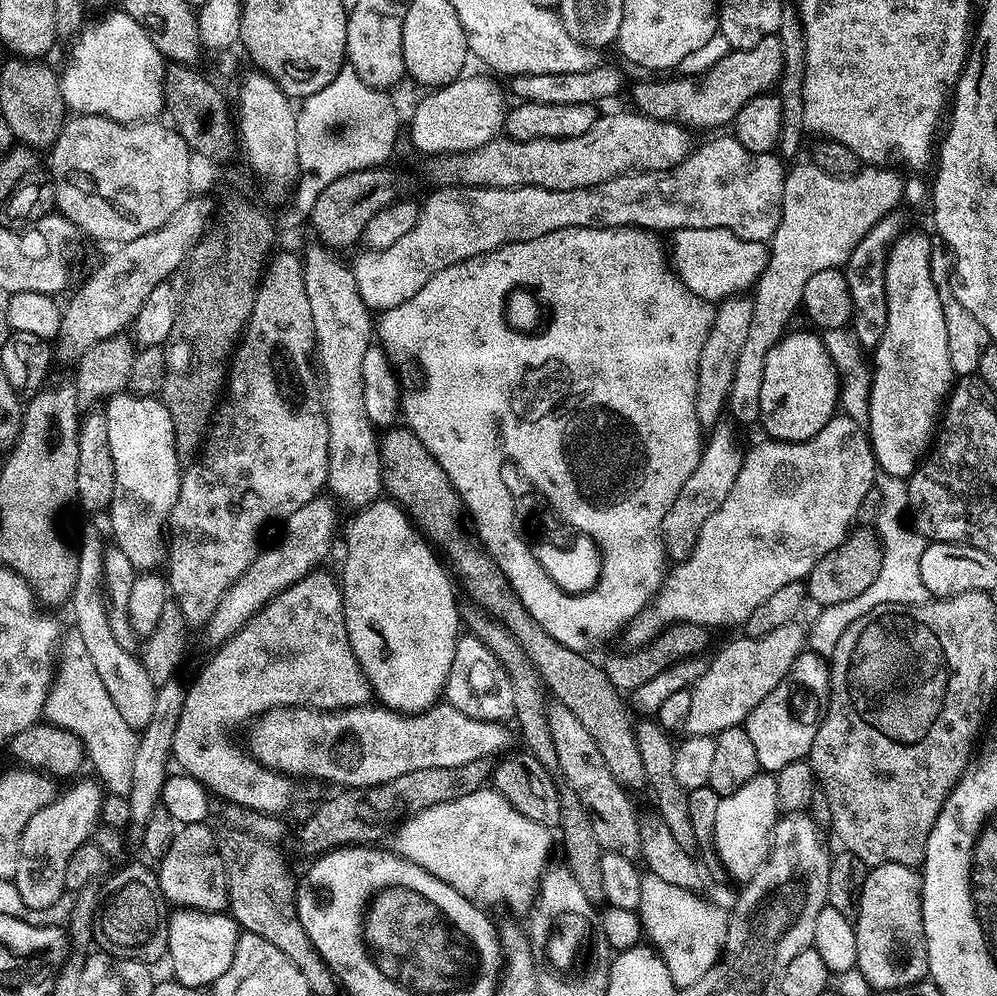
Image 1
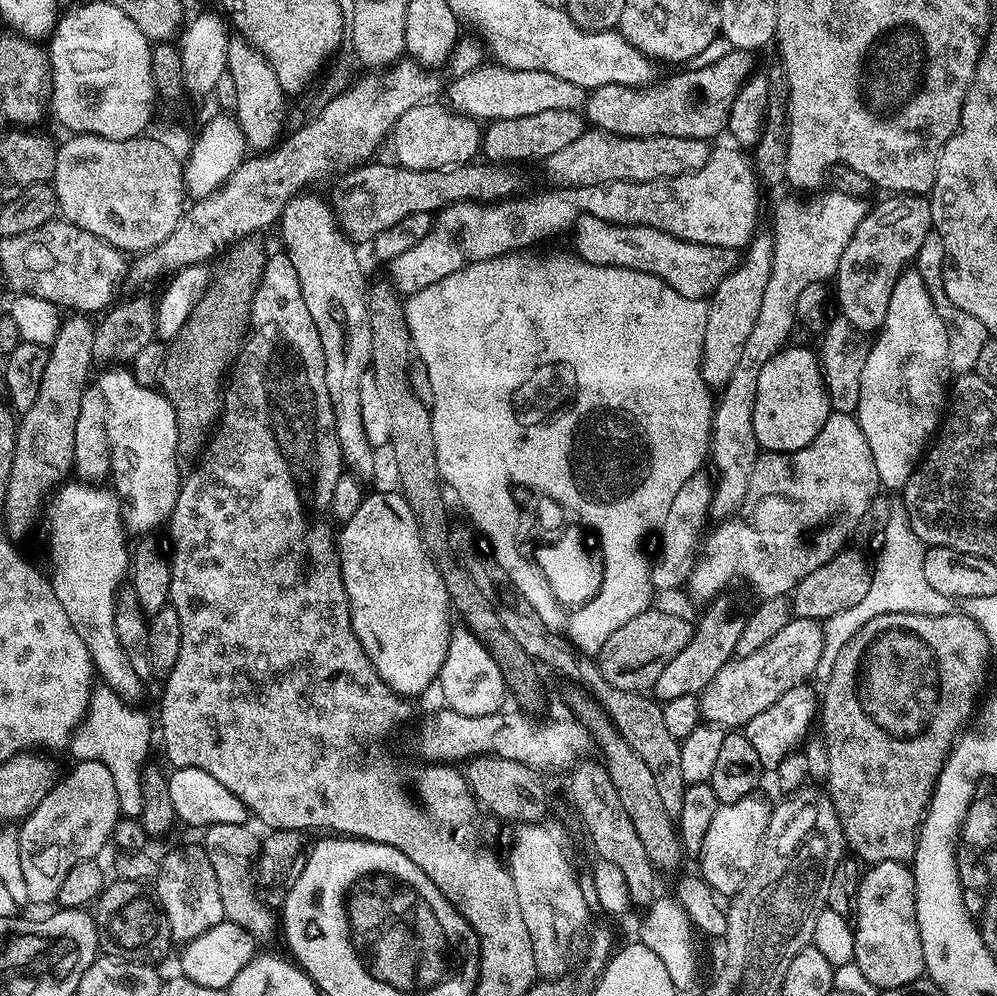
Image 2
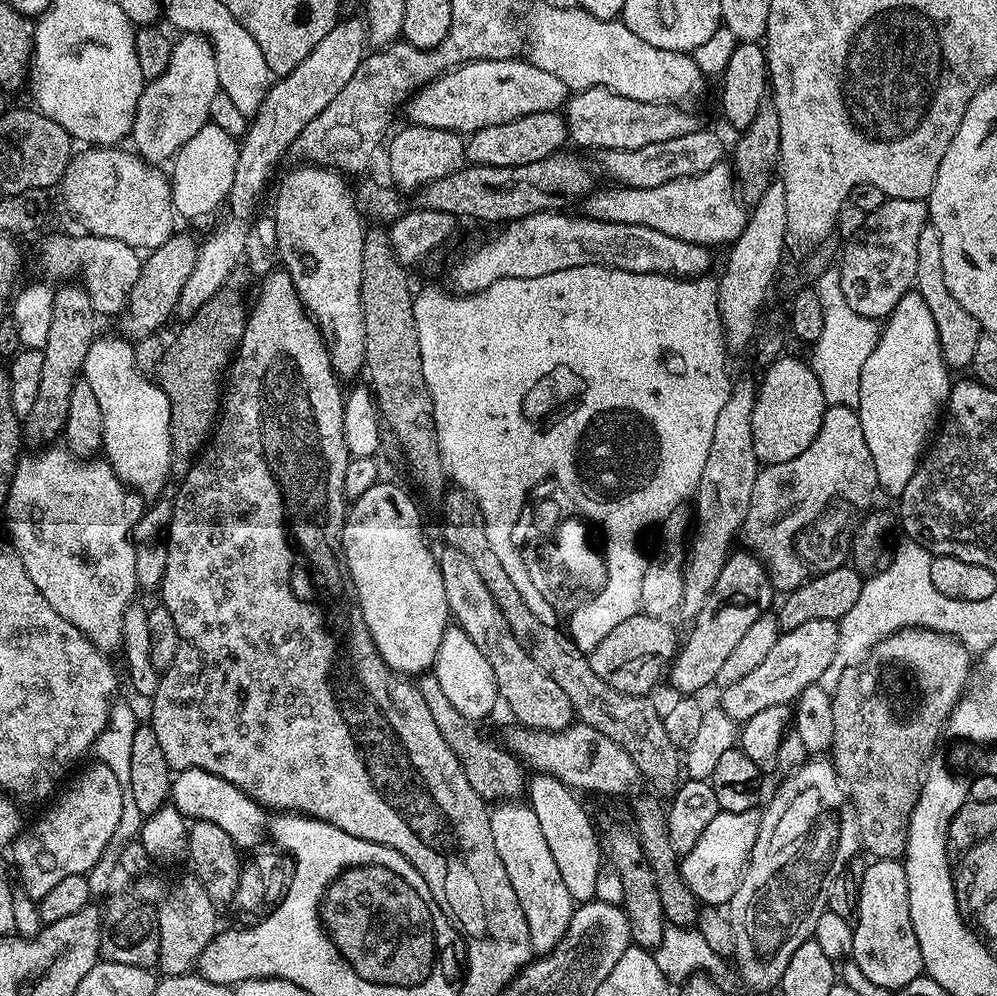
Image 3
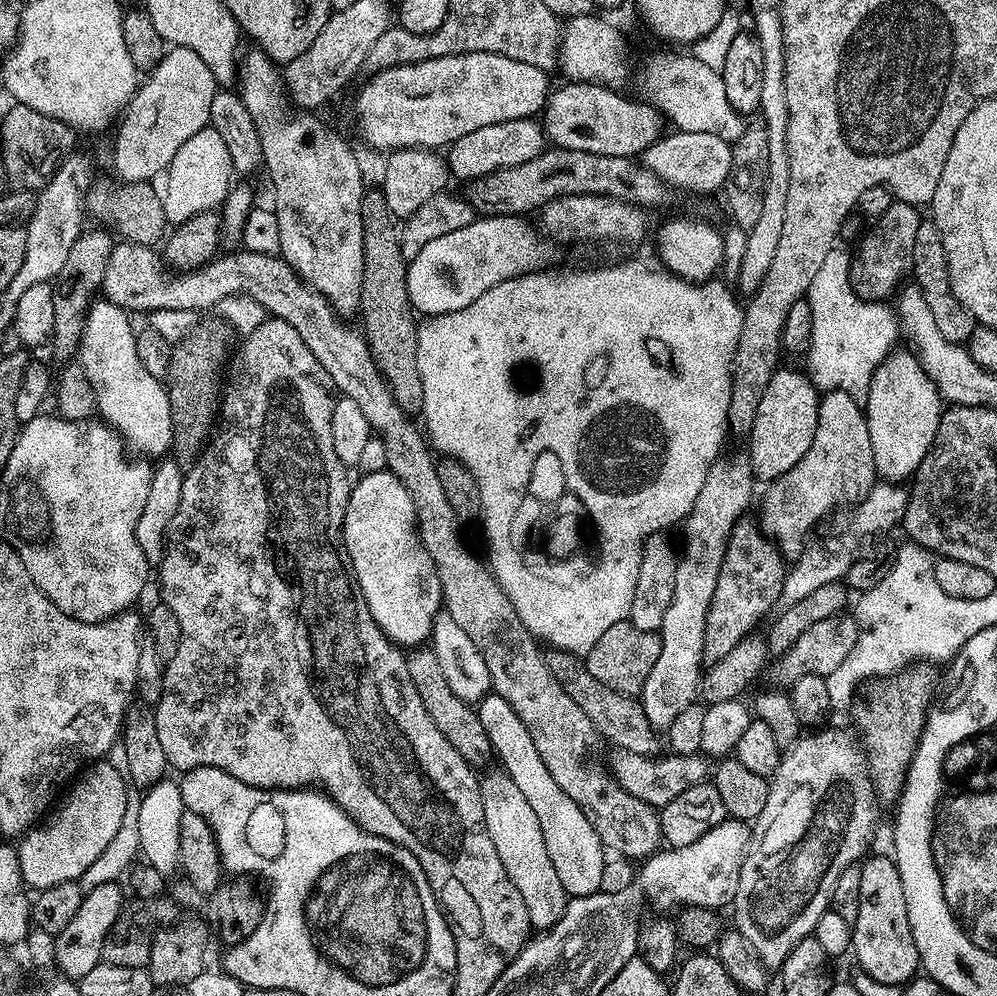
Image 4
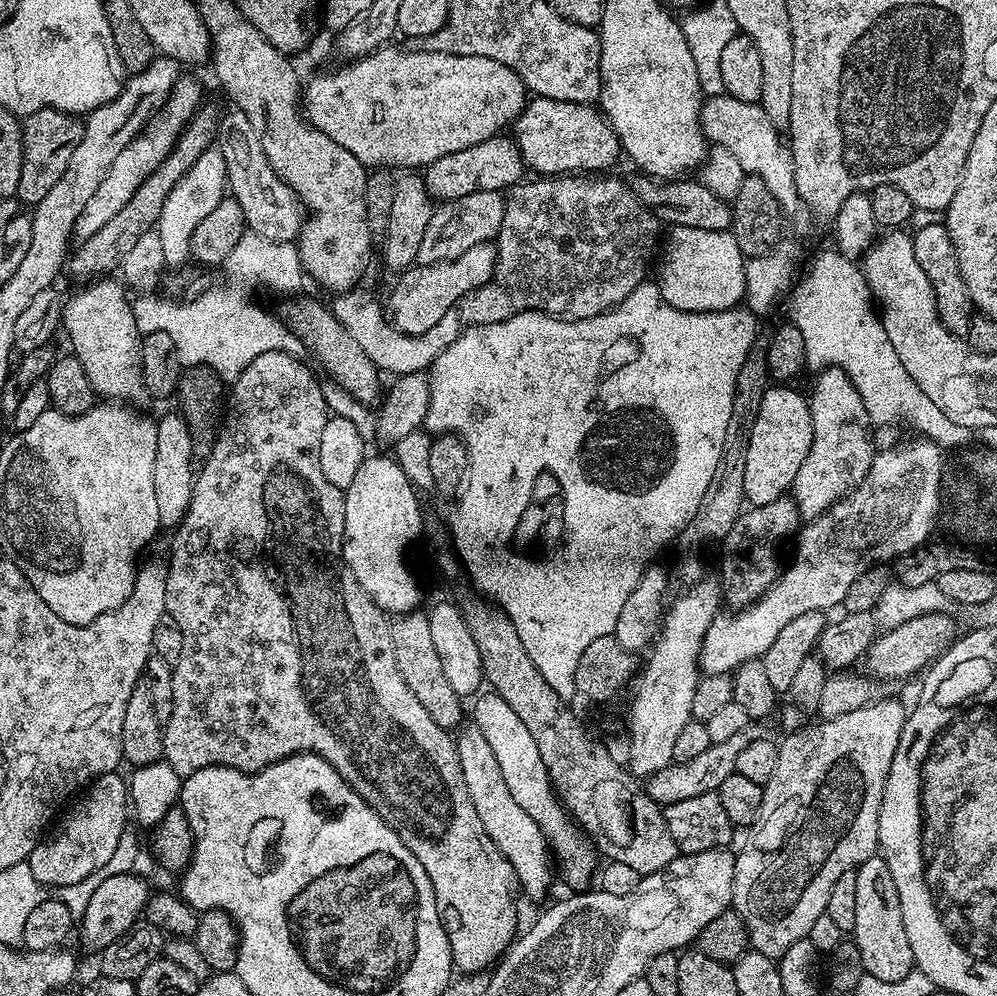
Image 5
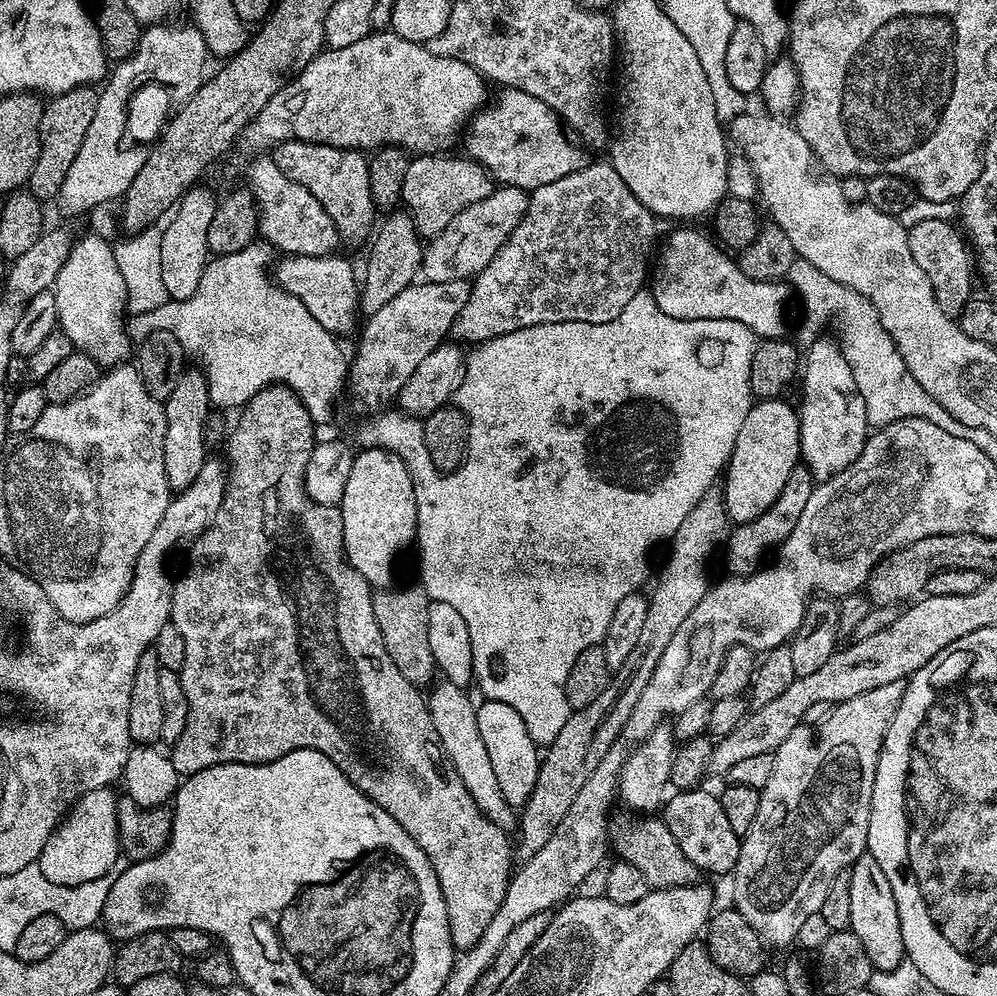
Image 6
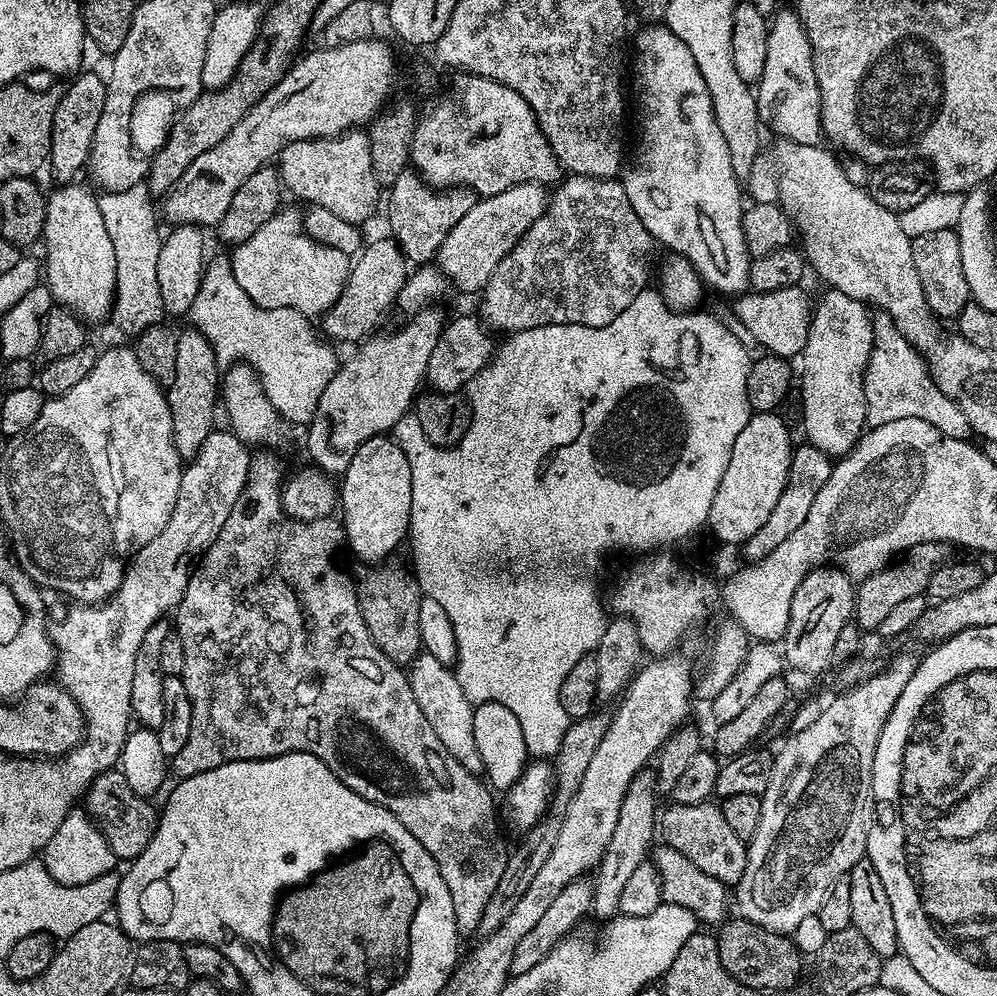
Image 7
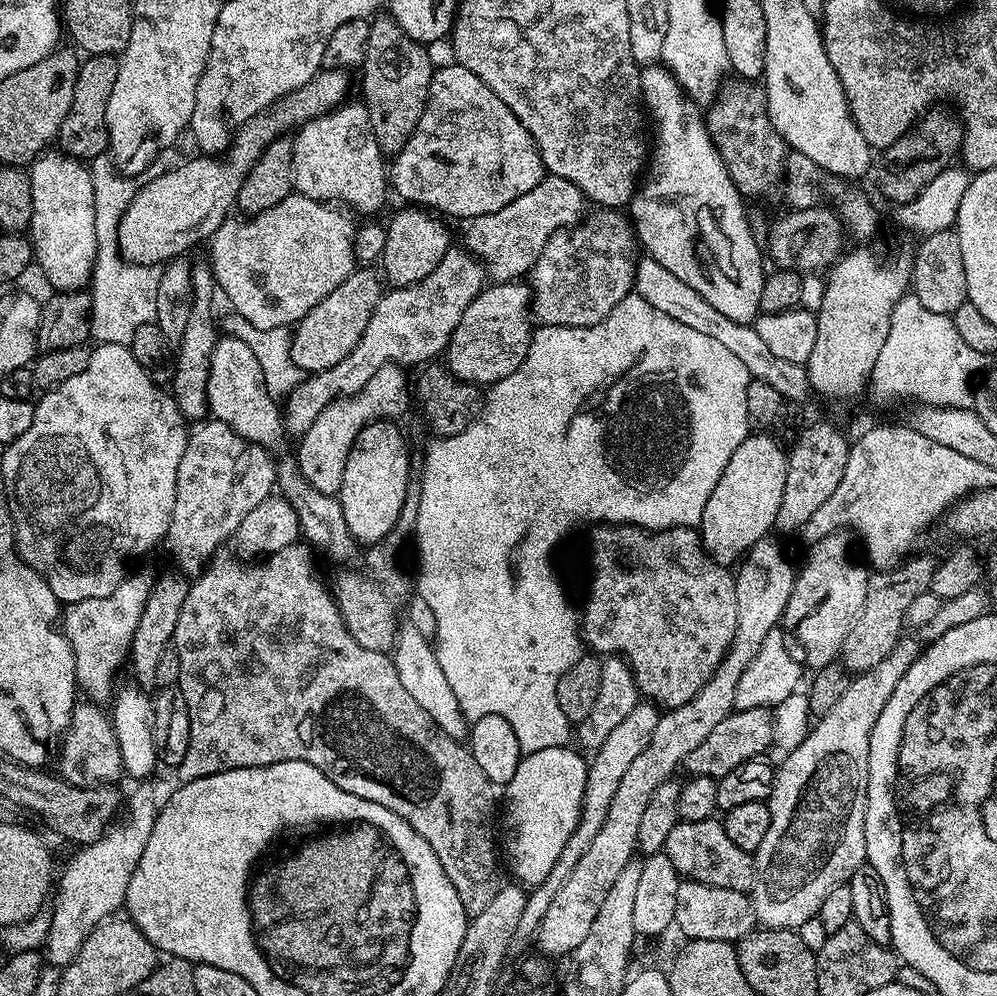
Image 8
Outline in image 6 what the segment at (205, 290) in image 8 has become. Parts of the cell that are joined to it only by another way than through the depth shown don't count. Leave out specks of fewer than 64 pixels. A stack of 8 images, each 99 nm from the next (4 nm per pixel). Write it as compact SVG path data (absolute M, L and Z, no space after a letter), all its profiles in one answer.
M186 370L178 378L170 398L163 402L166 414L166 442L162 442L162 458L166 462L166 482L173 493L186 490L202 471L205 460L209 459L210 448L204 442L204 431L210 419L207 378L203 371Z

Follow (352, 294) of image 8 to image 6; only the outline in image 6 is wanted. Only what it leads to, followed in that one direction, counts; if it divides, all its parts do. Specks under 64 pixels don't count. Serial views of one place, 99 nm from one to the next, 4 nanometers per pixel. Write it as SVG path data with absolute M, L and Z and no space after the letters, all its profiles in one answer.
M396 210L385 216L388 217L385 218L380 233L379 228L375 233L376 241L375 236L371 241L372 249L368 252L368 261L364 264L364 272L362 268L362 279L359 281L358 308L365 317L382 310L382 306L386 306L390 298L398 298L398 294L409 288L421 271L422 237L417 232L412 217L404 210Z

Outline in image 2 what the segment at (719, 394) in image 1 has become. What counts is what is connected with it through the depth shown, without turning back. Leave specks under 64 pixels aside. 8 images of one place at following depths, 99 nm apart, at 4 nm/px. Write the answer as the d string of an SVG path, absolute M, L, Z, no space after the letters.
M757 234L752 237L752 243L748 245L732 273L722 278L711 296L707 297L706 338L702 346L700 373L709 390L724 388L734 375L734 370L742 359L742 346L746 346L746 338L750 338L754 322L758 322L758 309L762 307L762 293L766 290L766 282L770 280L771 269L771 235Z

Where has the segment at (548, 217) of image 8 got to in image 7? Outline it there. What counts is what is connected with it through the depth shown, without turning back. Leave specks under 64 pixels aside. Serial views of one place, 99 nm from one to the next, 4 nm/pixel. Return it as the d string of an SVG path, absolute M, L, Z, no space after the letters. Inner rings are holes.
M520 183L495 196L479 199L458 225L454 226L454 238L447 236L436 252L436 264L440 271L466 292L481 291L497 268L499 262L512 251L533 222L545 211L548 194L543 185ZM462 236L492 236L492 238L462 238Z

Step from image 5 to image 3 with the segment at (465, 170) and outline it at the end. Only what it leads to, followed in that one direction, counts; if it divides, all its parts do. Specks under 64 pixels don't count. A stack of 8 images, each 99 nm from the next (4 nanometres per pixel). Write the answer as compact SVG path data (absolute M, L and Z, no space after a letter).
M559 111L542 114L526 114L498 126L486 126L471 133L466 140L466 160L469 165L489 164L490 166L522 166L526 162L538 162L547 156L554 156L569 143L568 121Z

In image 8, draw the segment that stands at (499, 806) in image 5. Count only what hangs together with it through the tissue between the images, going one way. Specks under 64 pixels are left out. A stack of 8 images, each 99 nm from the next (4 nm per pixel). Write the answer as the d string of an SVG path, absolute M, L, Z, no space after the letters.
M404 622L396 629L396 645L392 648L390 655L392 665L398 670L398 682L402 682L402 686L406 686L406 694L410 694L414 698L414 702L418 702L418 706L422 706L422 710L426 710L426 714L430 714L430 718L440 731L445 732L452 740L463 741L469 735L470 722L462 714L462 706L458 706L458 697L454 694L450 681L446 679L446 674L442 674L442 666L438 666L433 641L429 637L423 636L414 625Z

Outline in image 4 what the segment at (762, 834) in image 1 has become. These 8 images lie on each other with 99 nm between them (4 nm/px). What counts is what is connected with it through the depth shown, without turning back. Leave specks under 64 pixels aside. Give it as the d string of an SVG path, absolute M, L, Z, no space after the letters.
M726 818L718 826L714 826L698 842L690 842L690 846L681 848L668 848L657 850L647 857L638 868L638 888L644 892L653 892L656 900L664 908L675 909L677 906L686 908L710 908L721 910L733 903L738 890L738 878L740 867L744 861L744 855L748 853L750 843L750 828L745 821Z

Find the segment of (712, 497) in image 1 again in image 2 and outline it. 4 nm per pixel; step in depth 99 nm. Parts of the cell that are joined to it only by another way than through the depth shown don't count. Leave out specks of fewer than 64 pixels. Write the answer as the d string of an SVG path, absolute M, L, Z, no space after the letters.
M701 470L690 478L686 478L686 483L679 488L674 503L670 505L666 518L660 524L658 529L660 553L657 554L656 560L654 556L650 564L652 587L657 593L672 592L675 588L683 589L687 585L688 577L692 575L698 553L702 548L702 537L709 527L708 520L710 521L712 510L714 480L706 473L707 471Z

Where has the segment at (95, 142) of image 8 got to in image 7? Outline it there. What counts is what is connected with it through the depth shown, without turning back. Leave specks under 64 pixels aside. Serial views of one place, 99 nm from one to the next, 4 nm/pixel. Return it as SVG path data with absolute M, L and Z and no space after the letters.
M83 72L75 77L77 80L68 89L60 92L60 101L54 110L47 167L52 168L57 185L75 181L76 171L85 167L94 140L94 130L98 127L98 118L102 116L102 102L106 102L108 86L105 77L96 72Z

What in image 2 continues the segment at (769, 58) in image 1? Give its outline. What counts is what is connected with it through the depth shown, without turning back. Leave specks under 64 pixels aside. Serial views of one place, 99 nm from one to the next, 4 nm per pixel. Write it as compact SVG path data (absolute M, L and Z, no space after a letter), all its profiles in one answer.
M733 50L722 54L713 64L692 66L689 72L676 70L673 76L657 84L643 86L607 84L587 93L582 109L589 125L603 132L616 132L620 136L677 136L715 141L719 132L728 127L728 115L741 86L753 75L757 57L751 52Z

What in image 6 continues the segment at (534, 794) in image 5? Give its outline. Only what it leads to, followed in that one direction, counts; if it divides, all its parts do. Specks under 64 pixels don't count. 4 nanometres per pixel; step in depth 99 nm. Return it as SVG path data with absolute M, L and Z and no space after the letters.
M484 700L476 709L476 717L478 734L482 734L482 742L490 754L498 786L502 789L502 798L506 798L506 802L514 810L523 809L532 797L542 756L538 746L530 738L530 730L526 730L522 714L518 714L514 706L506 706L506 702L501 700Z

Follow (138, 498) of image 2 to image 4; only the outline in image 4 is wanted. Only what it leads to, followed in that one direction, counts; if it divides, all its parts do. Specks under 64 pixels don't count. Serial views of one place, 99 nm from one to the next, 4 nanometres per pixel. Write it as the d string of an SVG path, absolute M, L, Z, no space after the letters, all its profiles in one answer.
M106 299L93 303L84 323L78 363L86 370L90 386L94 386L99 419L115 428L133 453L144 458L164 458L172 447L172 411L168 389L146 371L142 362L138 362L136 332L128 319L130 316L125 309L114 306Z

